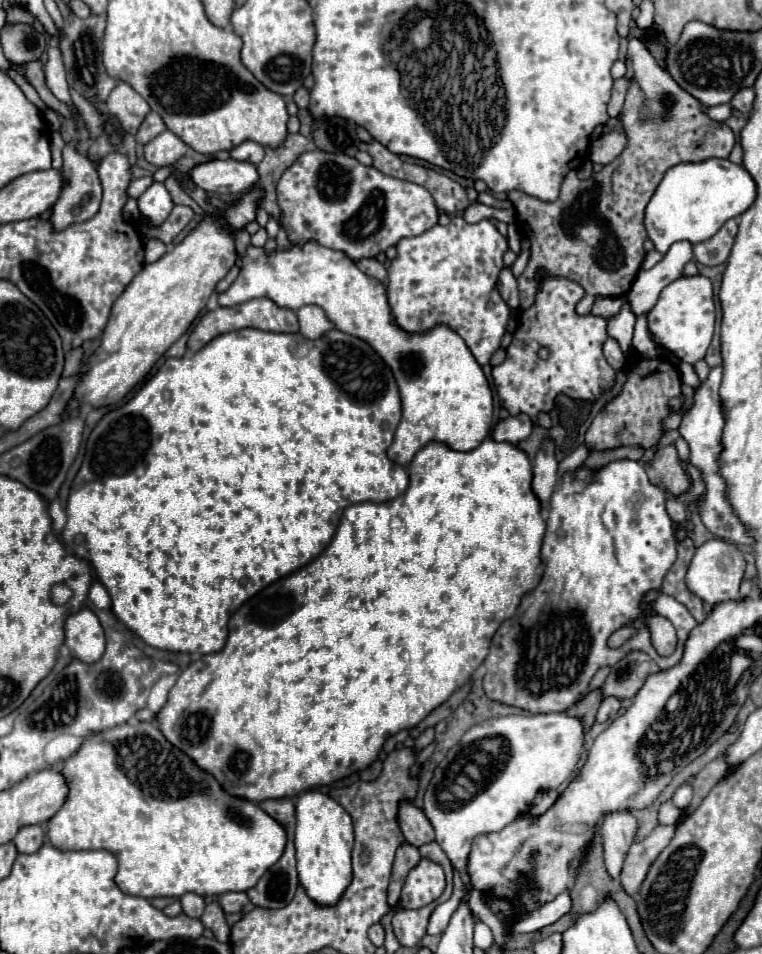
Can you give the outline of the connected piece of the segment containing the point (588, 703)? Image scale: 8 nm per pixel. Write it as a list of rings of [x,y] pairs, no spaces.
[[[594,690],[582,702],[568,708],[566,714],[574,716],[574,718],[580,718],[582,724],[584,724],[584,732],[588,732],[592,728],[592,724],[596,722],[596,712],[598,712],[600,702],[602,702],[602,694],[600,694],[600,690]]]

